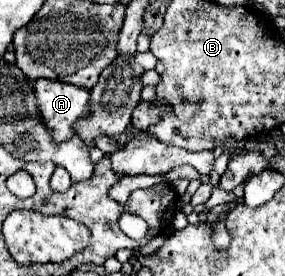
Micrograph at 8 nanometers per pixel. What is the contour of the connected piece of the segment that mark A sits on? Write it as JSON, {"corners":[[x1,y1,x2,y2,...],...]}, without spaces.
{"corners":[[39,78,35,82,37,104,47,128,53,130,53,140,63,142,75,136,73,124,89,112,89,90,67,82]]}

